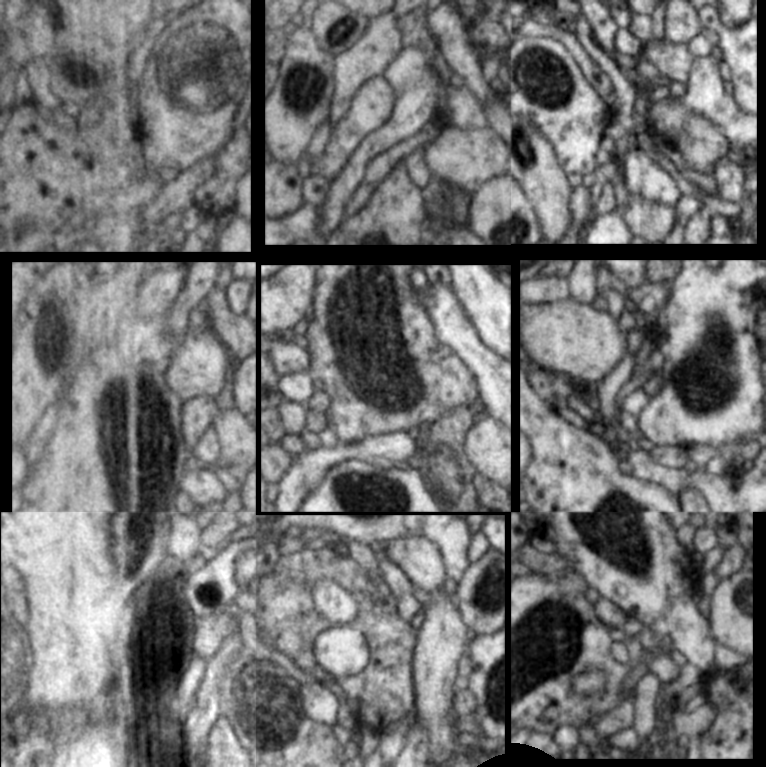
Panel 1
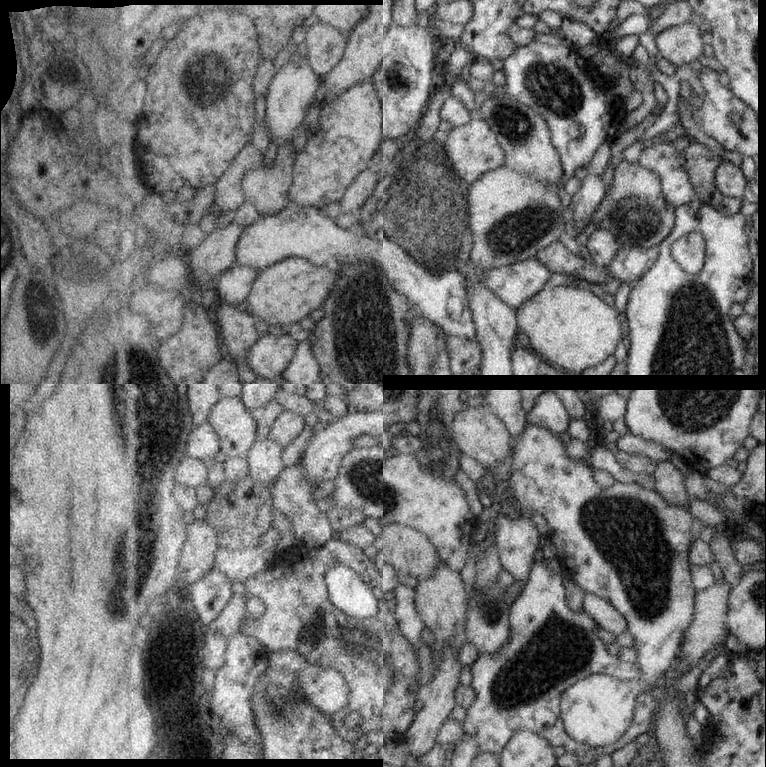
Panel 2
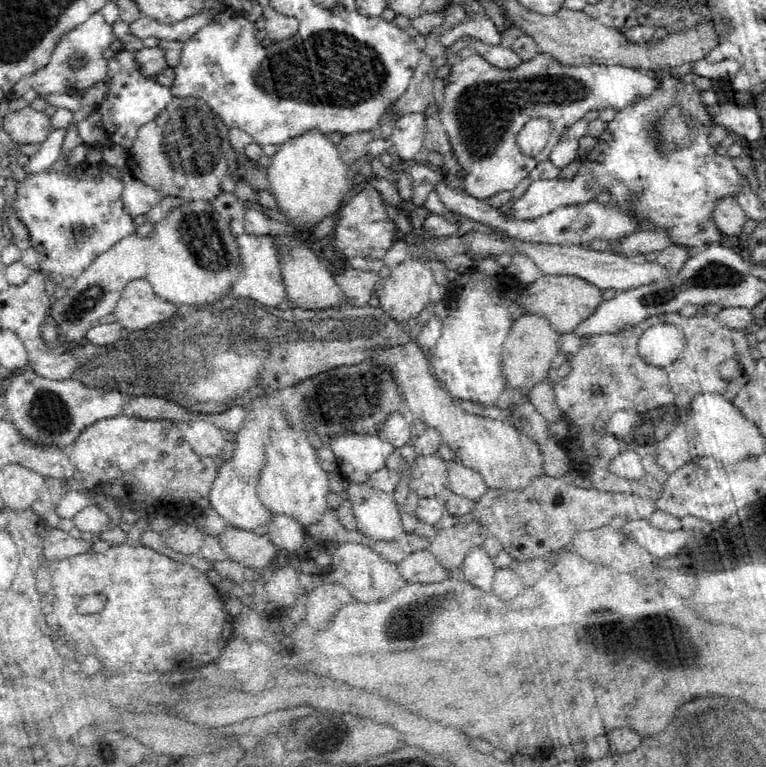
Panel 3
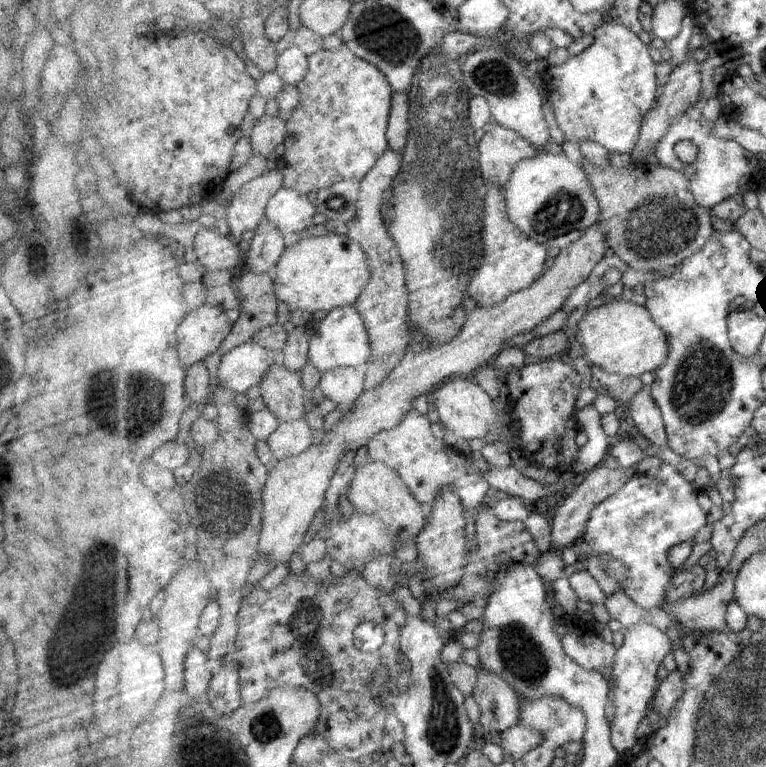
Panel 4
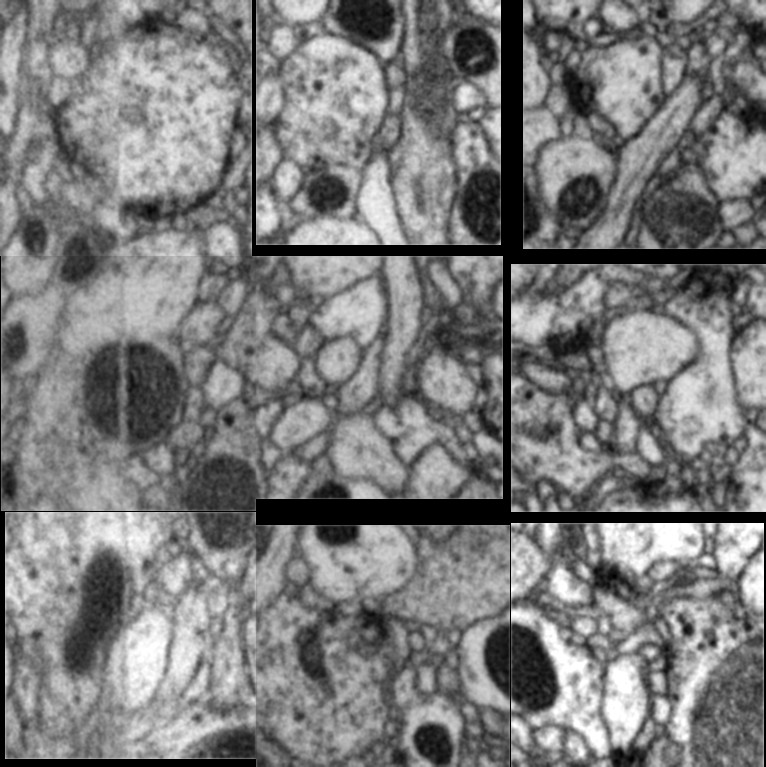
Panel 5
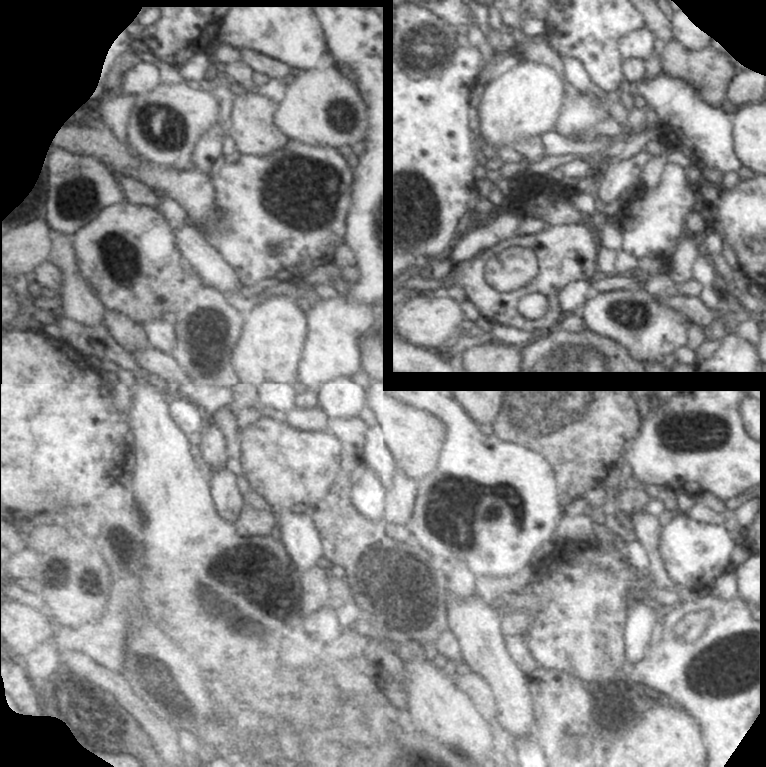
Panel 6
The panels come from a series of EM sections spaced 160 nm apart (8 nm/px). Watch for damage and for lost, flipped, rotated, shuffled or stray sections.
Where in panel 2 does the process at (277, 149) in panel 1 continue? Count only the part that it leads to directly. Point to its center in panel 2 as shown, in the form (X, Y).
(295, 89)

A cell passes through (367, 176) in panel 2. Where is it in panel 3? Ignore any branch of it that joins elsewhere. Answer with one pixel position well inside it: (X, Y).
(203, 435)

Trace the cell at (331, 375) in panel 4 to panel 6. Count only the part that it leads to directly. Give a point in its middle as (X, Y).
(343, 394)

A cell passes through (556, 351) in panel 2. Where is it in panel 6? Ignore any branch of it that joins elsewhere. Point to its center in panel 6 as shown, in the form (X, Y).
(527, 101)

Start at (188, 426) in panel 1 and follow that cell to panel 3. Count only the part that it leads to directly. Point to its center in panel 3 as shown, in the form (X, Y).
(422, 565)

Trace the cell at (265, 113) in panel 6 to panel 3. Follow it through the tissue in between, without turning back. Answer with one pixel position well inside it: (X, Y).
(140, 306)

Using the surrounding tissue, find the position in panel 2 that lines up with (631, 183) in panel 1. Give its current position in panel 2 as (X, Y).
(631, 186)

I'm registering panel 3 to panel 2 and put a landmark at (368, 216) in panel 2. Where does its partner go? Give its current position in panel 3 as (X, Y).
(215, 423)

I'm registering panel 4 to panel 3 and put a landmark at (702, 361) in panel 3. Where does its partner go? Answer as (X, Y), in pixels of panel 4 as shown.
(361, 702)

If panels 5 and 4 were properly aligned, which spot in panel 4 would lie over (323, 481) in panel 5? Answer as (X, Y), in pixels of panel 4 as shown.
(331, 493)

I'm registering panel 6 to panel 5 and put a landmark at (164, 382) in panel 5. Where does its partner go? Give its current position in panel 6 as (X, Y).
(259, 565)

